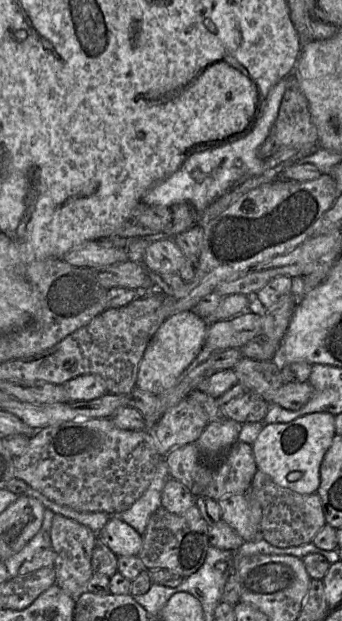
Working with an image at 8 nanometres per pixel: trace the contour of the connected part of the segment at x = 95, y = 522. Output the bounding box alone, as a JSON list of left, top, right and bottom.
[23,487,113,532]

